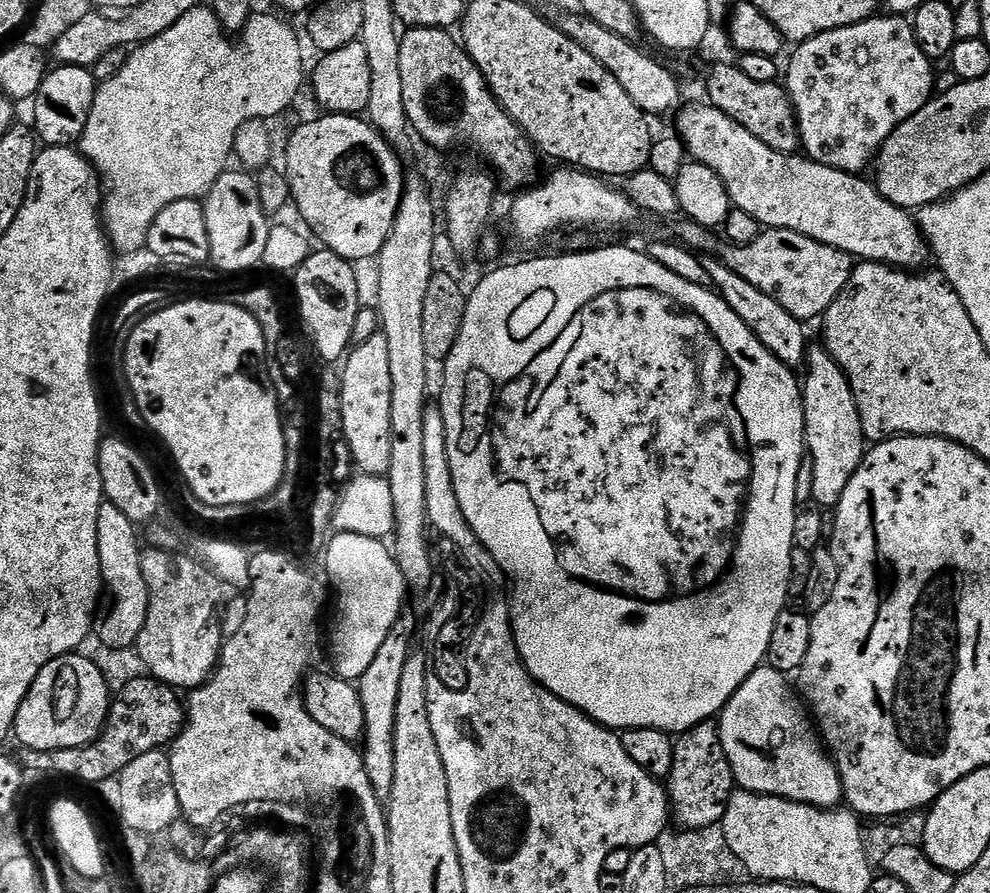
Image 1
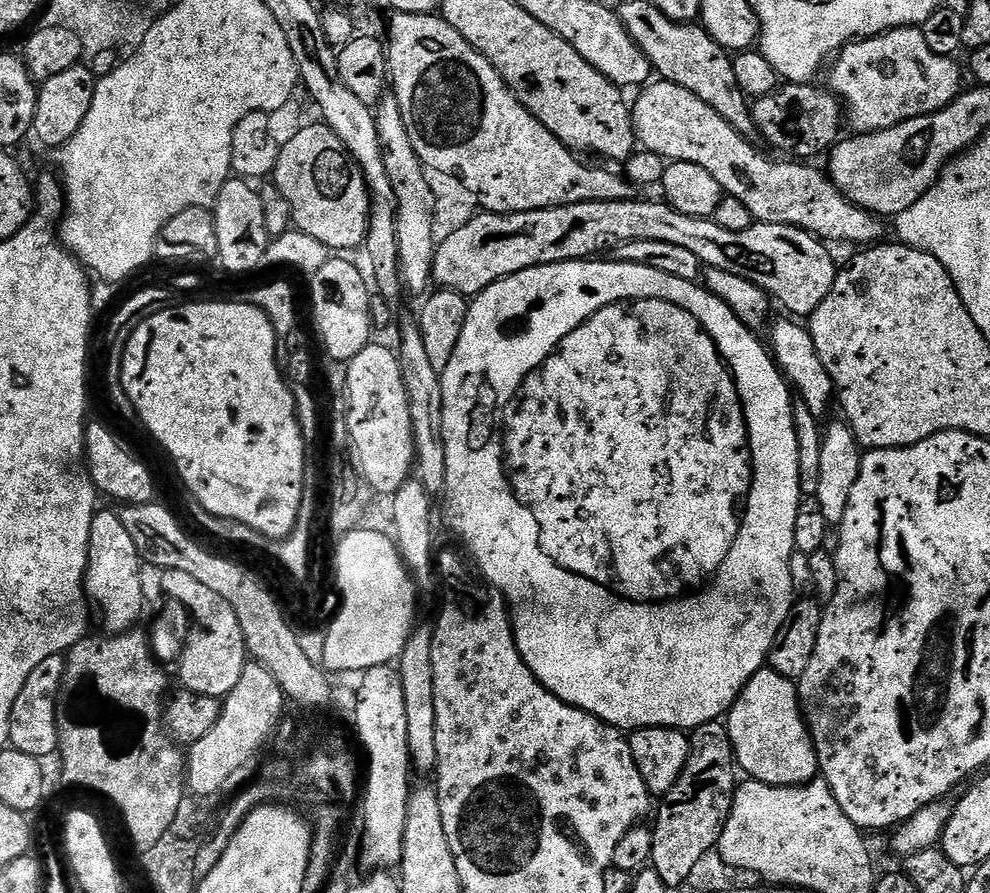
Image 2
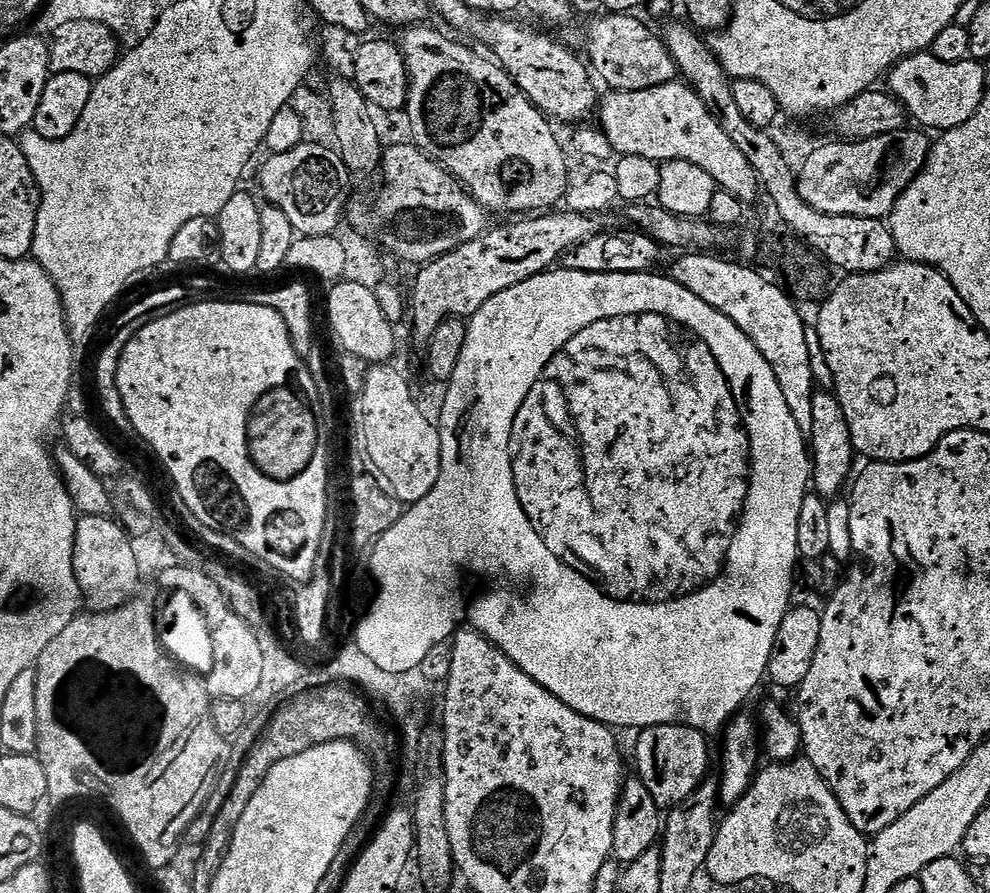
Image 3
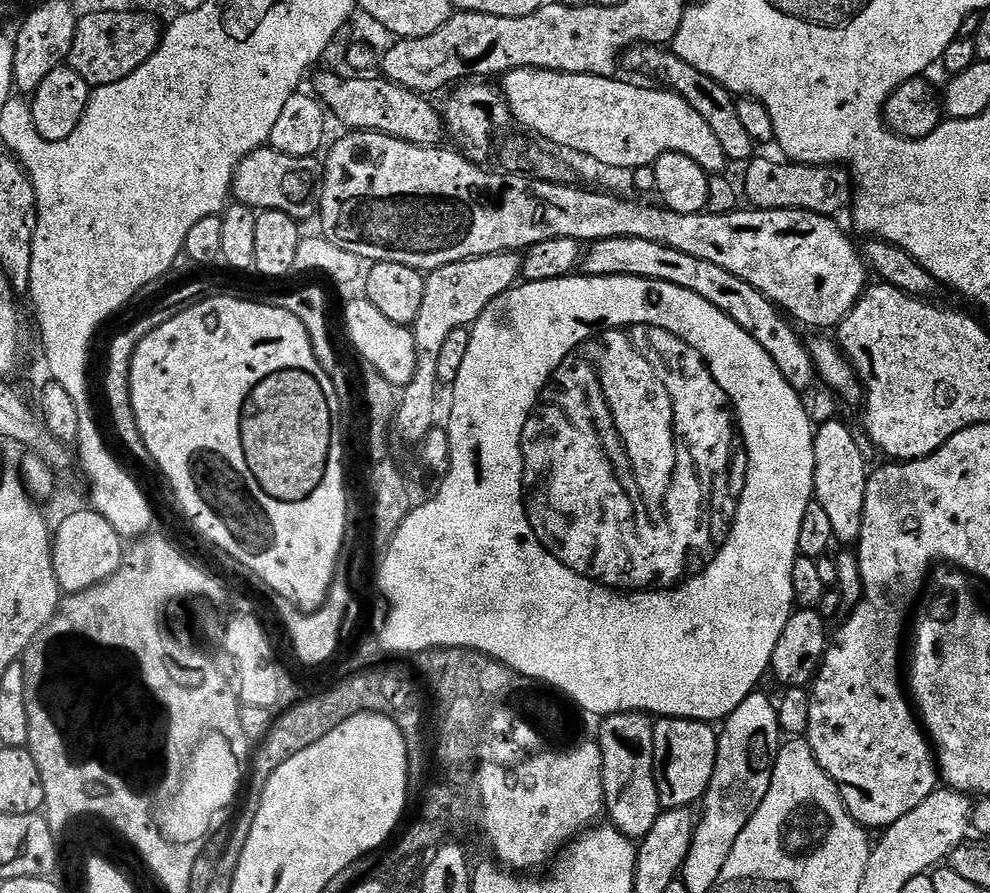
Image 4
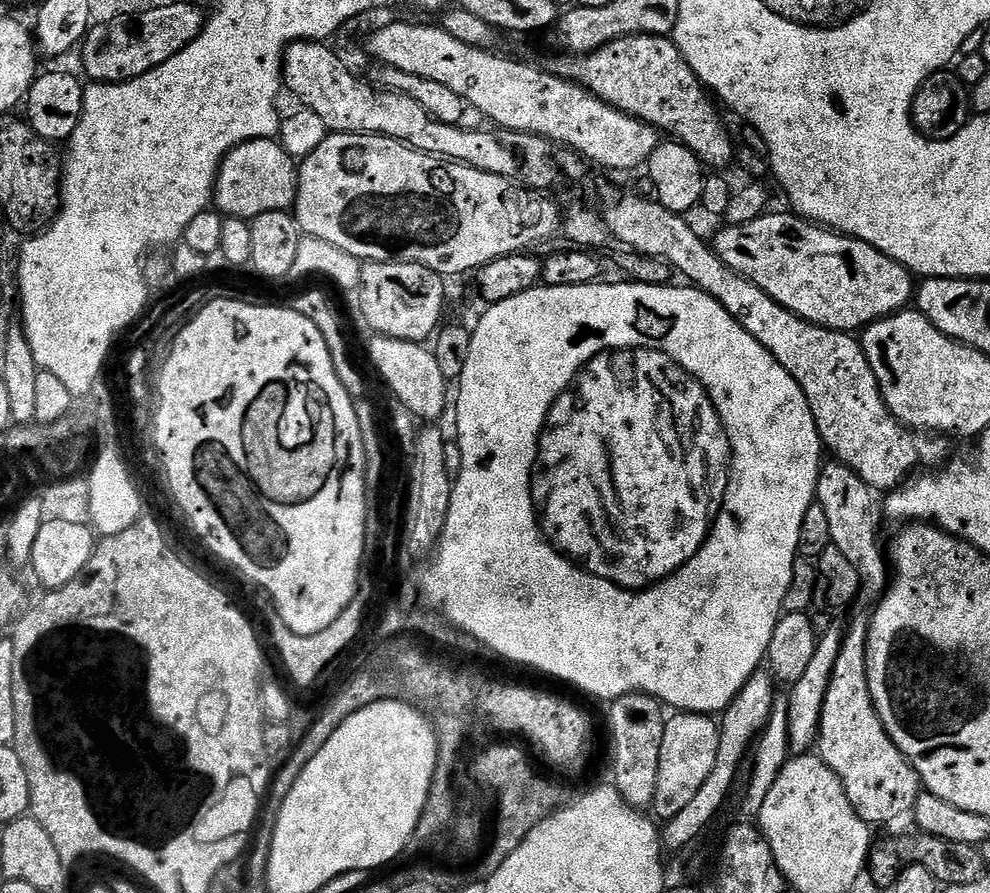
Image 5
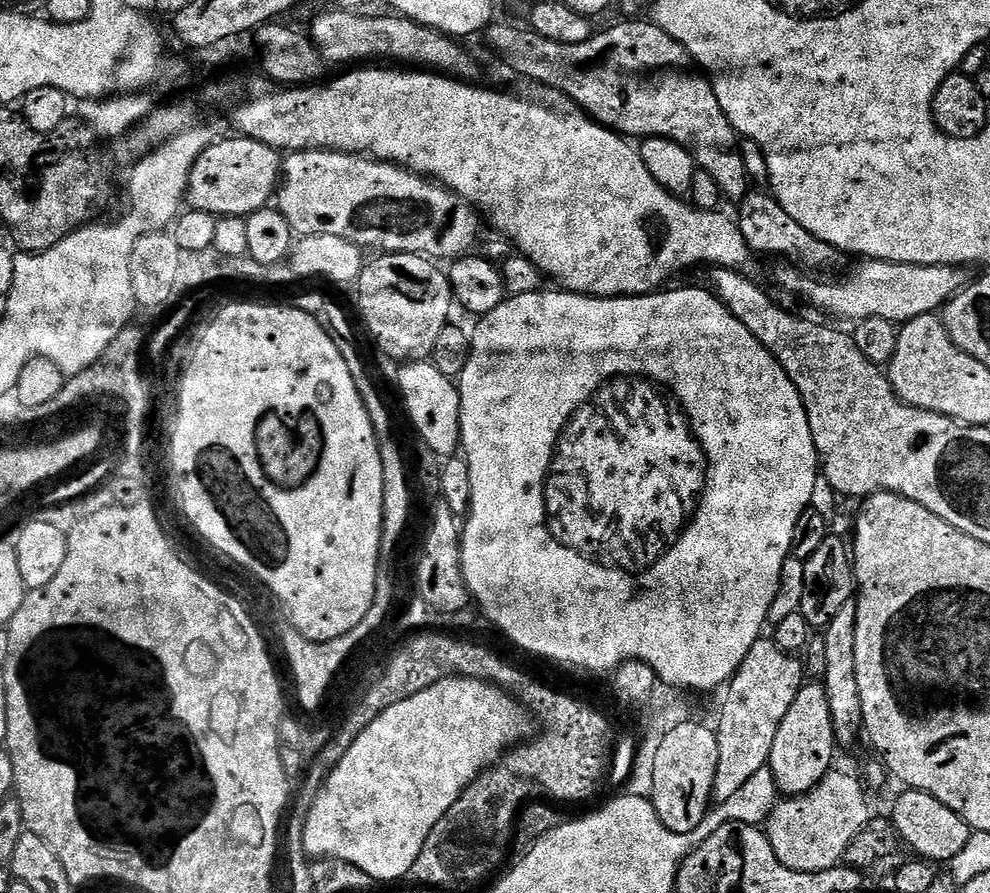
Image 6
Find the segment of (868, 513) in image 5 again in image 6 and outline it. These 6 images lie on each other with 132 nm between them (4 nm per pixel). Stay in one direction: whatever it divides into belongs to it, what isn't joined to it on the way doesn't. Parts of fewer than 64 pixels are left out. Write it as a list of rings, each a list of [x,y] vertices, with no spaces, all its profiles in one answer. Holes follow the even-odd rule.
[[[848,600],[838,614],[823,629],[824,636],[824,677],[822,683],[828,701],[830,714],[834,722],[834,734],[841,745],[852,744],[861,739],[864,718],[862,716],[862,698],[858,694],[858,669],[854,658],[854,626],[856,625],[856,601]]]

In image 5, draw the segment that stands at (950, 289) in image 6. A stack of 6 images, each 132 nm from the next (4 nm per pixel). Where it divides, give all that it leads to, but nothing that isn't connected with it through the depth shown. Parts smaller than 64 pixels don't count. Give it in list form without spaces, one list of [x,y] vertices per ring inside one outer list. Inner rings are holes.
[[[791,211],[772,212],[760,216],[754,222],[728,224],[717,234],[714,247],[717,254],[738,274],[754,282],[774,302],[778,302],[795,316],[800,316],[819,328],[833,328],[835,332],[855,333],[876,320],[884,320],[903,312],[914,300],[914,276],[898,262],[886,258],[874,246],[849,236],[843,236],[831,228],[822,228]]]

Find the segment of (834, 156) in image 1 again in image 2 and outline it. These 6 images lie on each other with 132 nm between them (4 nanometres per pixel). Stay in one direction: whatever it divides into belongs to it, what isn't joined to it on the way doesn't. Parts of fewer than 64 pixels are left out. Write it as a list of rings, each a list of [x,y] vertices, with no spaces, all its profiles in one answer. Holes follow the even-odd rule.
[[[919,27],[891,28],[881,36],[867,36],[864,40],[853,40],[845,48],[840,49],[831,65],[833,66],[831,91],[846,105],[847,119],[848,116],[852,119],[857,133],[881,132],[907,120],[929,116],[931,112],[943,112],[948,104],[953,104],[962,91],[960,68],[956,62],[955,59],[934,54],[934,50],[926,46],[926,38]]]

